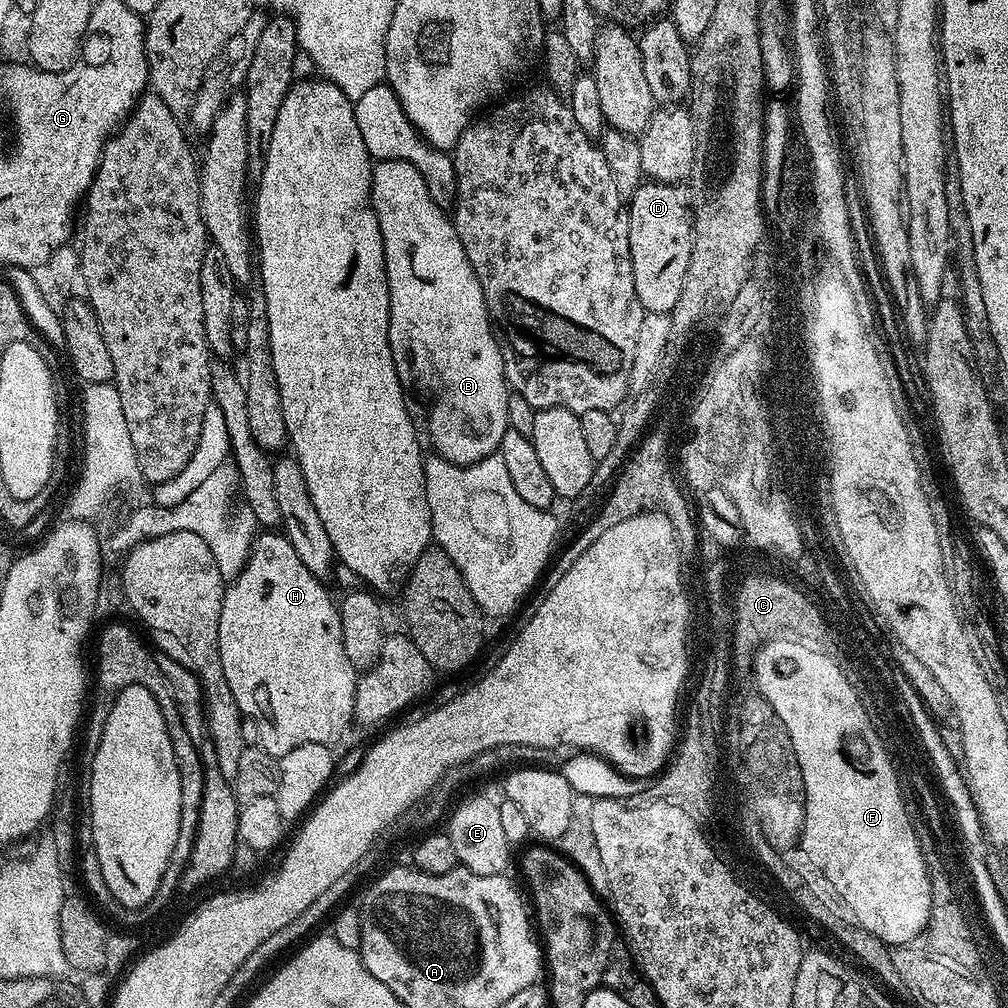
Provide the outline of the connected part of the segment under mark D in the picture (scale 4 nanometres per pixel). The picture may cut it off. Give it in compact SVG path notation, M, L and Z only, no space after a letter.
M649 179L641 182L627 205L630 254L634 266L636 297L645 312L670 310L675 306L690 266L693 244L693 198L683 183Z

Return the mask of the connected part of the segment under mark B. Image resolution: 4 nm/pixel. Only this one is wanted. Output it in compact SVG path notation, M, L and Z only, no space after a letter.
M377 160L372 166L372 209L376 212L378 226L382 230L382 246L384 247L384 265L388 279L388 293L390 294L390 326L388 327L388 341L390 354L394 358L396 373L405 389L417 392L428 403L428 436L432 439L435 455L446 458L455 464L473 464L487 456L497 455L500 451L502 434L506 434L509 427L507 418L507 400L510 393L508 379L504 377L502 354L496 341L496 334L492 327L492 319L488 316L486 302L482 294L482 286L474 274L474 266L470 266L470 258L466 258L466 250L462 250L462 242L456 233L456 226L452 217L445 209L430 198L422 174L409 161Z

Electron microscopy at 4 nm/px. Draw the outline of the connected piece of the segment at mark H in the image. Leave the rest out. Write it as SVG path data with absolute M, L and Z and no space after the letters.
M264 530L259 533L253 539L252 549L248 551L248 561L246 562L246 566L241 572L236 576L236 579L231 581L225 587L224 590L224 601L222 602L222 618L218 618L218 654L222 654L222 671L226 674L226 682L230 682L230 691L234 693L234 702L238 702L238 706L240 707L241 713L245 717L248 716L250 719L256 723L256 736L258 739L259 747L265 748L271 756L274 757L282 757L286 754L290 754L290 750L298 750L298 746L306 746L307 744L327 744L331 745L333 743L332 740L336 740L340 735L343 734L344 731L348 728L348 723L353 723L354 717L352 715L352 711L354 710L354 702L356 701L356 681L358 679L358 673L356 667L352 665L350 662L350 658L346 658L346 646L342 646L342 622L340 621L340 610L337 604L337 601L332 600L332 596L327 592L325 581L318 579L314 576L314 574L310 574L310 570L306 570L305 563L298 558L297 551L294 550L294 547L291 546L287 537L284 535L283 531L280 530Z

